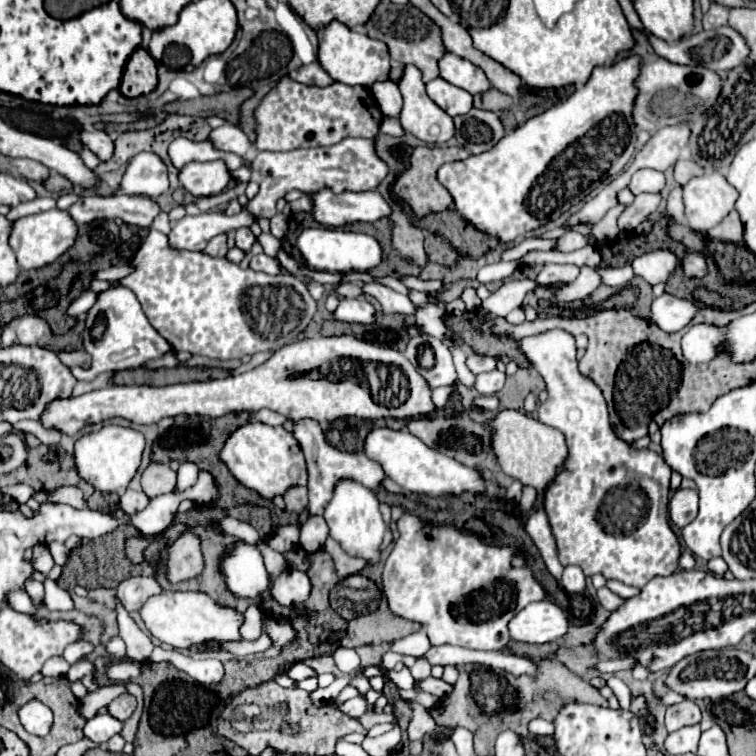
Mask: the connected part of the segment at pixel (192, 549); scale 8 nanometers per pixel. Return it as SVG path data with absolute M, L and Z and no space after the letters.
M190 530L167 546L167 558L163 561L166 575L172 583L196 577L202 571L200 540Z

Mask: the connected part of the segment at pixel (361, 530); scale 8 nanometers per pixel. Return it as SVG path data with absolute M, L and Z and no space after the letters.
M342 479L334 485L334 495L324 511L324 519L330 527L330 537L336 539L338 543L342 543L342 547L346 551L350 551L350 555L360 555L364 557L368 563L376 563L380 557L380 543L386 531L386 525L382 521L382 513L380 513L380 501L374 495L372 489L364 487L362 483L356 483L354 479Z

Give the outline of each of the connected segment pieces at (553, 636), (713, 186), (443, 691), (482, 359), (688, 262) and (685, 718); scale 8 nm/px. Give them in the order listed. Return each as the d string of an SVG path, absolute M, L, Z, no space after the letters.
M550 599L530 603L510 621L510 637L522 643L550 643L568 633L566 613Z
M700 175L684 185L686 221L694 231L706 233L734 209L738 191L720 175Z
M428 677L428 679L422 679L418 681L418 687L432 693L432 695L450 695L454 691L454 685L446 683L444 679L436 679L436 677Z
M472 353L466 361L468 369L472 373L486 373L486 371L494 371L496 369L496 359L494 357L486 357L486 355L478 355L478 353Z
M688 253L684 257L684 263L682 263L686 275L690 277L702 277L706 273L706 261L704 261L704 255L700 253Z
M684 701L678 705L670 705L666 709L666 729L670 733L678 731L680 727L696 723L698 723L698 705L694 701Z

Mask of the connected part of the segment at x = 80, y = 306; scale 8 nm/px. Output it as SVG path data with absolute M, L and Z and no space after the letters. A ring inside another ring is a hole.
M88 291L88 293L84 293L80 299L76 299L70 307L68 307L68 315L82 315L82 313L86 313L94 303L96 303L96 293L94 291Z

